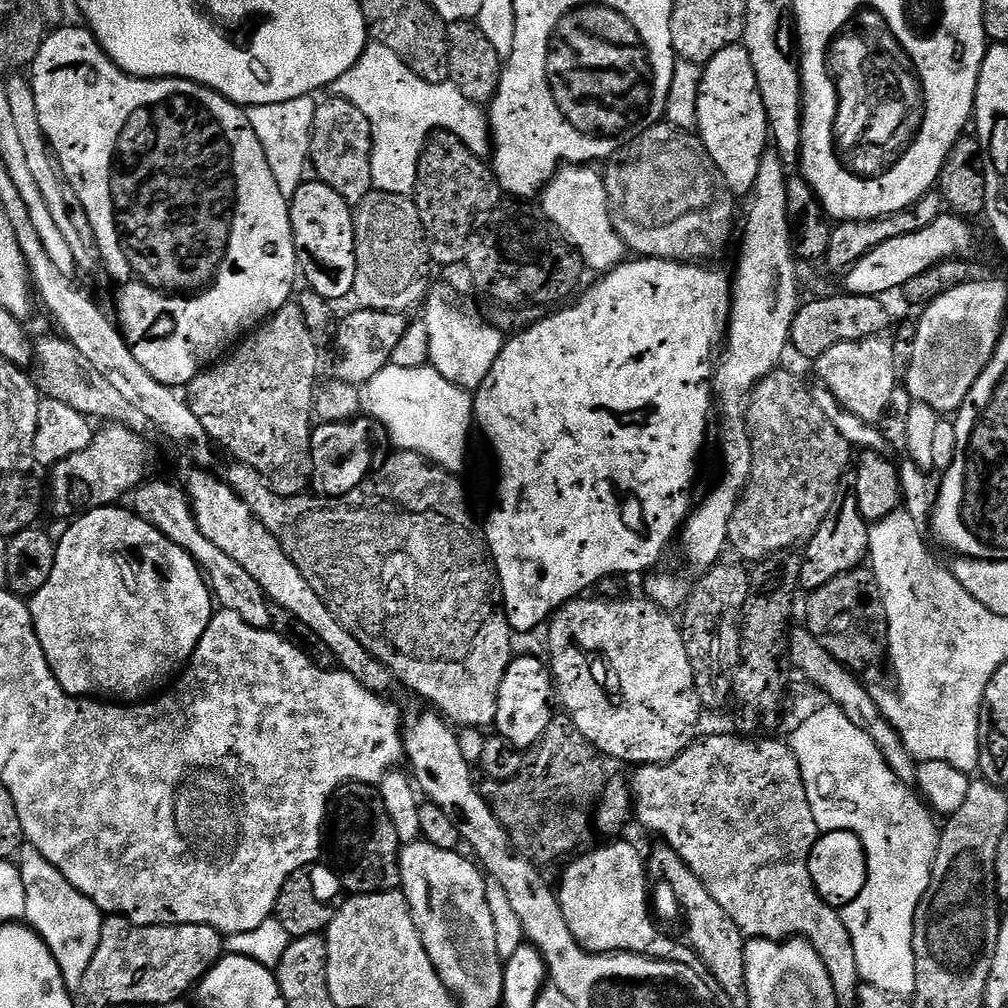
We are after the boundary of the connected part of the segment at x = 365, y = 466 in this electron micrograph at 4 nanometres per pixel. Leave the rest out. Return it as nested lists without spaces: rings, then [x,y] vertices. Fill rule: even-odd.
[[[358,416],[349,422],[319,423],[311,436],[313,491],[329,498],[347,496],[371,475],[374,465],[385,461],[388,441],[388,431],[370,416]]]

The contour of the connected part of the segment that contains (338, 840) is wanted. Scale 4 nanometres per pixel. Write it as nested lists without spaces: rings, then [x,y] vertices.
[[[344,784],[328,801],[326,817],[326,852],[332,855],[331,867],[340,877],[340,886],[352,896],[365,896],[379,892],[395,892],[400,888],[400,849],[398,830],[390,822],[386,802],[382,802],[379,787],[370,784]]]

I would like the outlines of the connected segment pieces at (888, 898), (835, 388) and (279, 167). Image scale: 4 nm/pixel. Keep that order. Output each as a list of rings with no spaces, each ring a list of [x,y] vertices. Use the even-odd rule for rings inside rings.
[[[886,758],[860,760],[860,764],[856,764],[856,760],[852,760],[852,764],[812,764],[812,776],[816,776],[816,784],[812,784],[812,792],[806,792],[806,798],[836,796],[836,804],[832,804],[828,812],[824,812],[824,808],[816,808],[816,804],[810,804],[810,810],[814,810],[814,822],[821,833],[853,832],[864,847],[868,867],[866,886],[862,886],[862,894],[854,898],[854,902],[842,909],[844,925],[854,948],[861,981],[867,987],[877,988],[891,996],[915,997],[914,914],[920,905],[920,897],[926,894],[930,886],[941,829],[935,828],[928,821],[929,809],[921,797],[914,794],[909,785],[901,782],[894,770],[890,770]],[[912,880],[916,880],[916,893],[908,896],[912,892]]]
[[[891,335],[871,336],[858,342],[842,342],[838,346],[830,346],[826,354],[814,361],[819,383],[834,394],[836,401],[850,414],[862,418],[870,425],[884,416],[884,411],[892,404],[892,395],[898,388],[898,372],[896,376],[896,344]]]
[[[303,96],[302,98],[294,98],[290,102],[278,102],[277,104],[254,104],[247,109],[248,121],[250,126],[254,126],[254,134],[258,134],[258,142],[262,142],[262,150],[266,150],[266,162],[270,162],[270,170],[274,170],[274,182],[278,182],[278,190],[282,190],[282,194],[286,197],[292,197],[305,183],[306,175],[310,168],[310,142],[312,141],[312,127],[314,126],[314,114],[316,113],[317,101],[312,96]]]

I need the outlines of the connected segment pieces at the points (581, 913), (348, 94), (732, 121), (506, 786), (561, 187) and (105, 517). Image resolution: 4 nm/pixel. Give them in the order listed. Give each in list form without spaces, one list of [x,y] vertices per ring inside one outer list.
[[[624,838],[605,844],[608,844],[605,848],[596,848],[585,856],[577,855],[565,870],[560,888],[558,884],[562,914],[570,934],[574,934],[576,941],[593,954],[633,952],[635,956],[650,956],[654,960],[669,960],[699,969],[700,960],[691,947],[663,936],[648,913],[650,877],[645,857],[640,857],[639,850],[627,844]]]
[[[372,42],[364,49],[358,62],[338,82],[339,99],[350,102],[366,114],[372,131],[372,186],[375,191],[411,197],[416,190],[416,167],[425,144],[433,132],[453,132],[475,156],[487,157],[490,152],[490,120],[479,104],[462,98],[452,83],[431,84],[401,65],[386,46]]]
[[[733,46],[726,50],[718,50],[718,54],[714,54],[714,58],[710,58],[710,62],[703,65],[698,76],[694,119],[696,119],[697,128],[695,131],[698,133],[700,141],[706,146],[716,167],[716,172],[722,177],[723,183],[733,193],[749,193],[758,176],[760,159],[769,145],[770,133],[768,131],[768,115],[764,109],[762,94],[758,90],[758,78],[754,74],[750,54],[744,47]]]
[[[556,714],[553,715],[538,747],[531,753],[530,759],[513,780],[484,778],[479,781],[478,787],[482,798],[506,830],[516,853],[534,865],[545,866],[544,864],[552,864],[563,856],[571,857],[577,851],[575,848],[587,838],[588,828],[590,832],[594,824],[594,813],[597,804],[600,803],[600,795],[604,793],[606,775],[604,776],[603,763],[605,764],[605,761],[601,753],[597,752],[596,747],[584,737],[582,730],[574,726],[572,719],[566,714]]]
[[[564,166],[544,186],[542,212],[589,269],[603,274],[625,263],[624,240],[614,230],[608,214],[604,177],[592,166]]]
[[[113,506],[93,508],[72,520],[66,538],[57,543],[54,570],[50,570],[46,586],[42,586],[42,590],[38,590],[30,598],[30,607],[38,642],[42,642],[42,654],[46,654],[46,662],[54,678],[58,678],[58,686],[62,686],[66,694],[81,698],[103,698],[108,702],[144,702],[165,686],[171,685],[174,677],[184,671],[202,634],[206,634],[206,626],[212,621],[214,597],[204,573],[189,552],[182,550],[182,546],[170,542],[170,538],[166,538],[157,528],[150,526],[150,522],[138,518],[135,512],[127,507]]]

